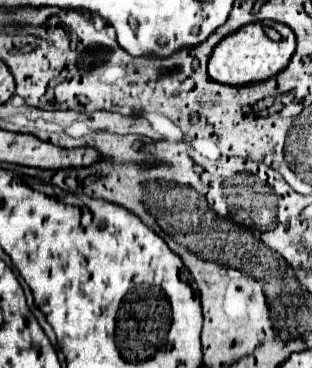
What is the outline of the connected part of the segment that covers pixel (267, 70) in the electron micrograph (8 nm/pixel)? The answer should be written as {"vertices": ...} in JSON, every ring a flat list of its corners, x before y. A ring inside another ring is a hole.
{"vertices":[[267,21,265,25,263,25,263,23,251,23,249,27,243,27,241,31,235,31,235,33,231,33,231,35,227,35,227,37,225,37,225,39,223,39,223,41,221,41,221,43,219,43,217,47,215,47,215,51,213,51,213,55,211,55,211,59,209,59,209,75,211,75,211,79,213,79,213,81,217,81,217,83,223,83,223,85,233,85,233,87,241,87,241,85,249,85,249,83,259,83,259,81,267,81,267,79,271,79,271,77,275,77,275,75,279,75,281,71,285,71,285,69,287,69,287,65,289,65,289,61,291,61,291,57,293,57,293,53,295,53,295,35,293,35,293,31,291,31,291,29,287,27,287,25,281,25,281,23,275,23,275,21,273,21,273,23,269,23,269,21],[265,25,271,25,273,29,277,29,277,33,281,35,281,41,279,41,279,43,275,43,275,41,271,41,271,39,267,37,267,33,265,33]]}

